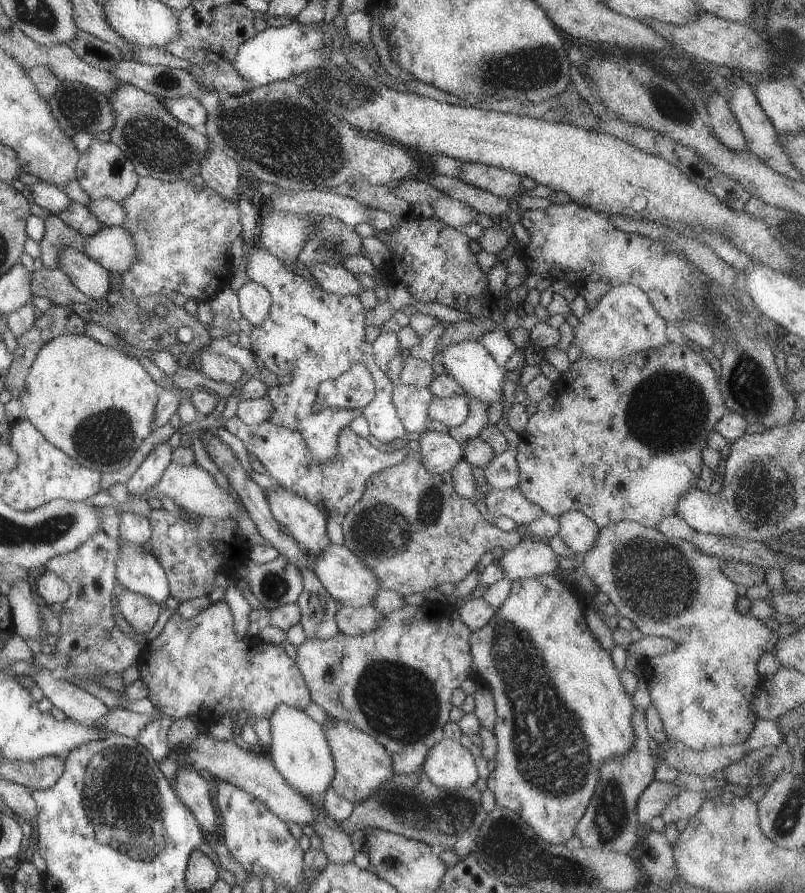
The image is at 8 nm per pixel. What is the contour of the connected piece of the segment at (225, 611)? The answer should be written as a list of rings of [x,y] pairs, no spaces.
[[[223,599],[209,604],[193,618],[185,619],[177,613],[171,614],[163,630],[142,647],[136,666],[137,671],[142,671],[145,676],[142,682],[147,686],[147,698],[161,713],[173,719],[197,717],[209,720],[229,714],[229,718],[234,721],[242,710],[247,715],[245,723],[252,725],[257,720],[270,719],[277,706],[291,706],[299,711],[309,706],[309,692],[294,661],[277,644],[265,644],[259,637],[237,638],[233,633],[231,611]]]

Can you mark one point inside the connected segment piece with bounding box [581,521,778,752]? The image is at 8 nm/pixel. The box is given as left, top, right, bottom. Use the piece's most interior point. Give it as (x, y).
(702, 691)

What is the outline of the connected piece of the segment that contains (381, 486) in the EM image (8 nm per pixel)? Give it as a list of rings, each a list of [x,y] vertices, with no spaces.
[[[407,450],[401,462],[371,474],[365,482],[362,496],[342,517],[343,544],[361,562],[373,570],[380,590],[409,596],[435,589],[441,583],[457,583],[478,563],[480,556],[494,547],[513,549],[521,541],[516,531],[503,532],[481,518],[472,501],[457,496],[450,472],[428,474],[420,452]]]

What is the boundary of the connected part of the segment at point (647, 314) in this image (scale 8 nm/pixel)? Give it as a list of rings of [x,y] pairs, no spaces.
[[[631,285],[611,287],[593,308],[587,309],[573,328],[571,344],[579,348],[581,357],[595,362],[615,362],[629,354],[653,350],[671,344],[665,330],[668,322],[649,303],[647,296]]]

